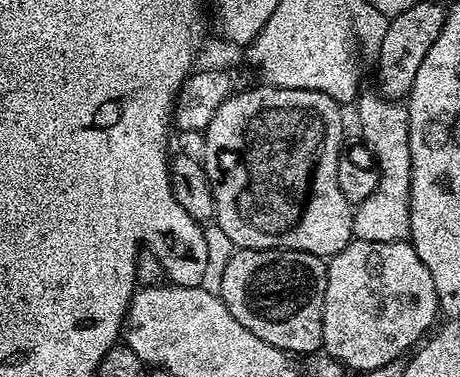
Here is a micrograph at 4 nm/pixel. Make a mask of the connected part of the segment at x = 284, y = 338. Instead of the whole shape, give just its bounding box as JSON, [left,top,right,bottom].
[219,249,326,356]

